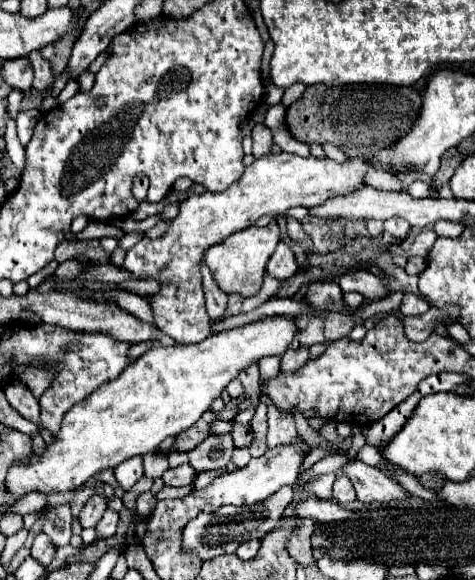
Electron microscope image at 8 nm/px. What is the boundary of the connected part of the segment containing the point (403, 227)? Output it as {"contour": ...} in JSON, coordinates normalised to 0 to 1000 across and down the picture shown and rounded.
{"contour":[[[819,376],[811,379],[811,400],[836,414],[848,414],[861,403],[861,383],[853,383],[848,376]]]}

